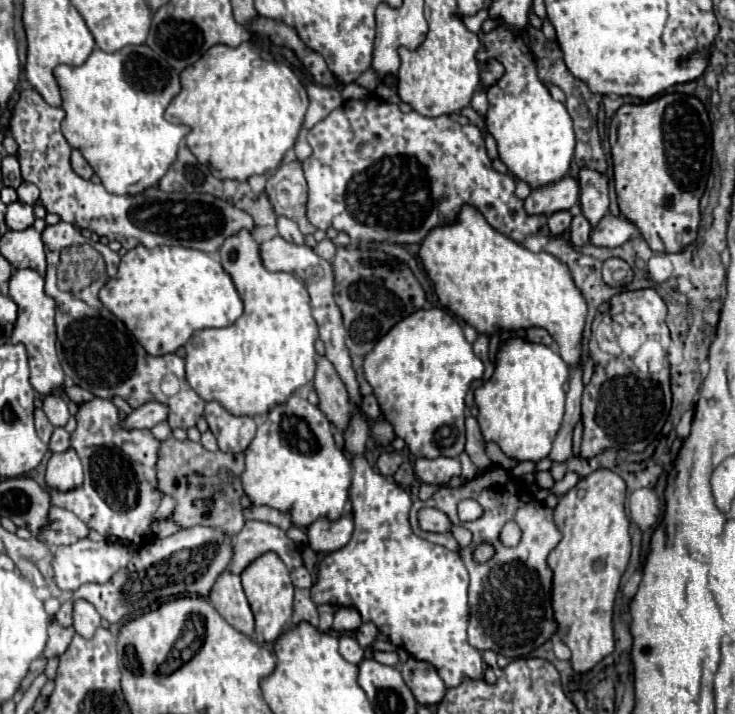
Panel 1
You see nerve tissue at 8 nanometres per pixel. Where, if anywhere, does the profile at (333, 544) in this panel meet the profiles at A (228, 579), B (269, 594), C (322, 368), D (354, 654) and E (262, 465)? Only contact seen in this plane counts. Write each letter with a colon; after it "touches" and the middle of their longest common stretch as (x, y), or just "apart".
A: apart
B: apart
C: apart
D: apart
E: touches (327, 519)

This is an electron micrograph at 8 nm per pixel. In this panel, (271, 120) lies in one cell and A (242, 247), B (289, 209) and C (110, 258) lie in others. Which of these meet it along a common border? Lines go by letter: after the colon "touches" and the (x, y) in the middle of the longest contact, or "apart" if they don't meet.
A: apart
B: touches (276, 169)
C: apart

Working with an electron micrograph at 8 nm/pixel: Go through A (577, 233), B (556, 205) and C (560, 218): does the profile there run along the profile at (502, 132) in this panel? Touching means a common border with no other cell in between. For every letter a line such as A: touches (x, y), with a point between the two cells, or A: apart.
A: apart
B: touches (550, 184)
C: apart

